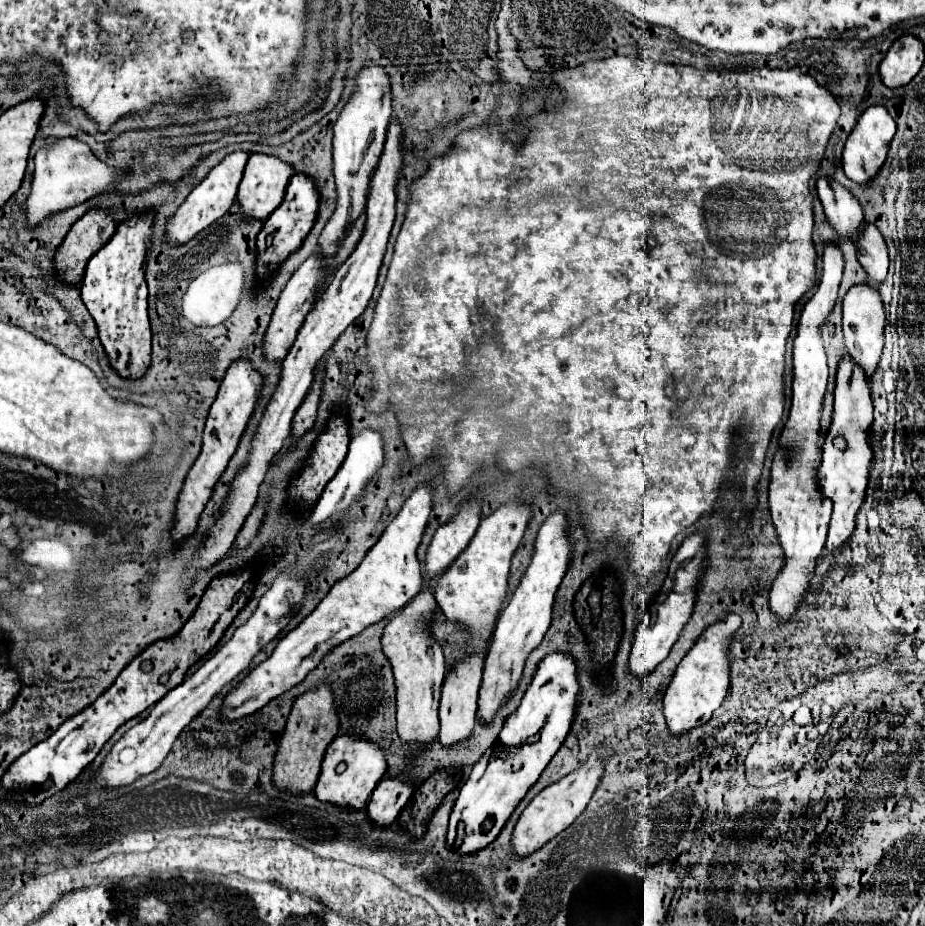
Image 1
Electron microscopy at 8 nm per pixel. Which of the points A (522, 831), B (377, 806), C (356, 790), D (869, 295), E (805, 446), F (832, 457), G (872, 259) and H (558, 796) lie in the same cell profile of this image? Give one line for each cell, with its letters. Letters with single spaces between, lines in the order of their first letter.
A H
B
C
D
E
F
G

